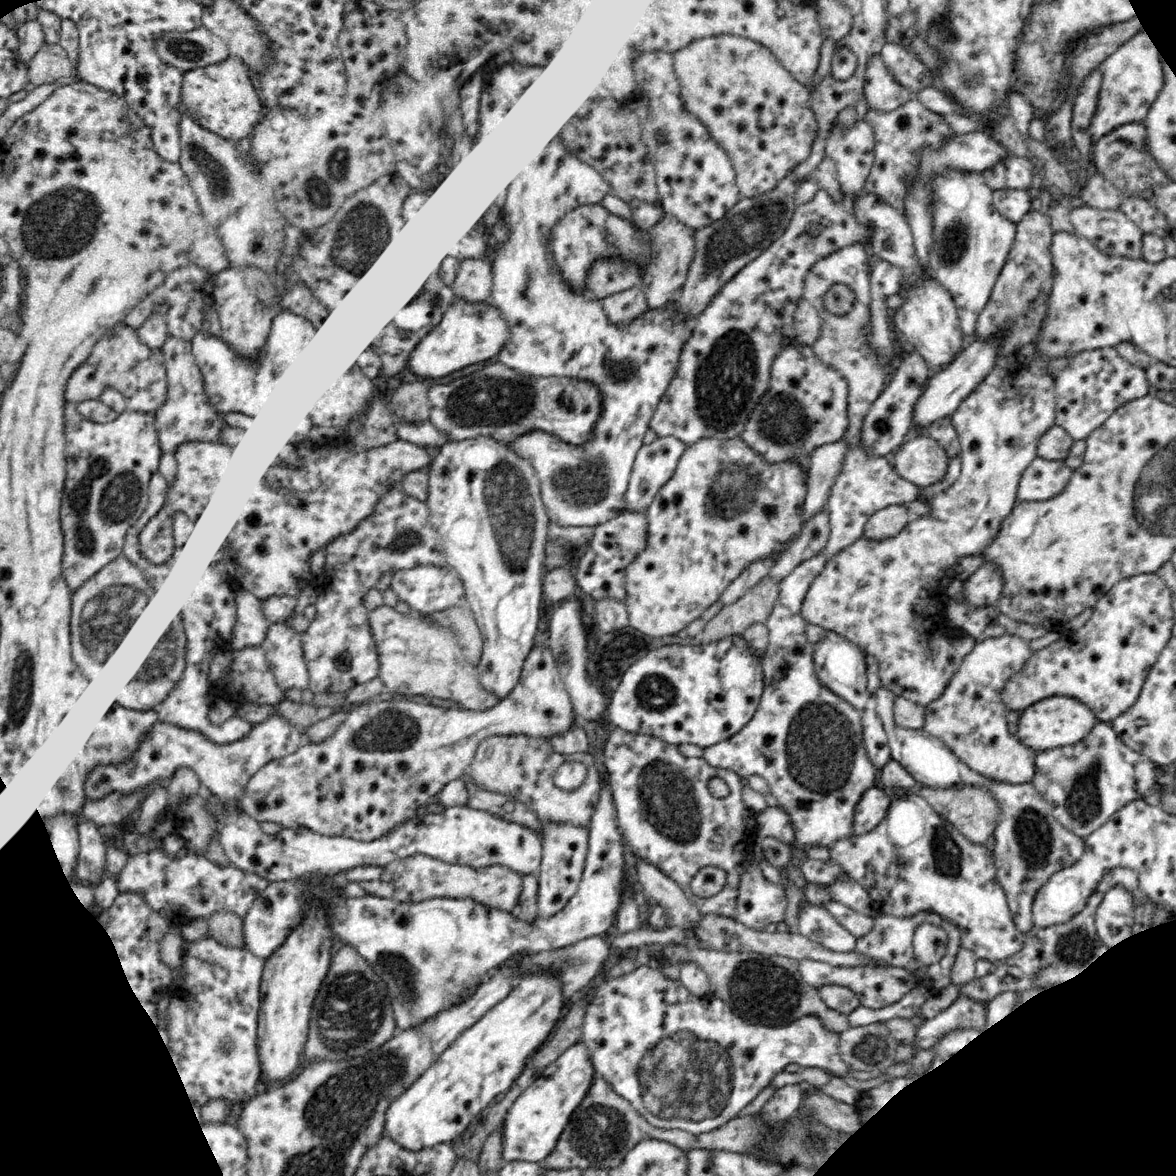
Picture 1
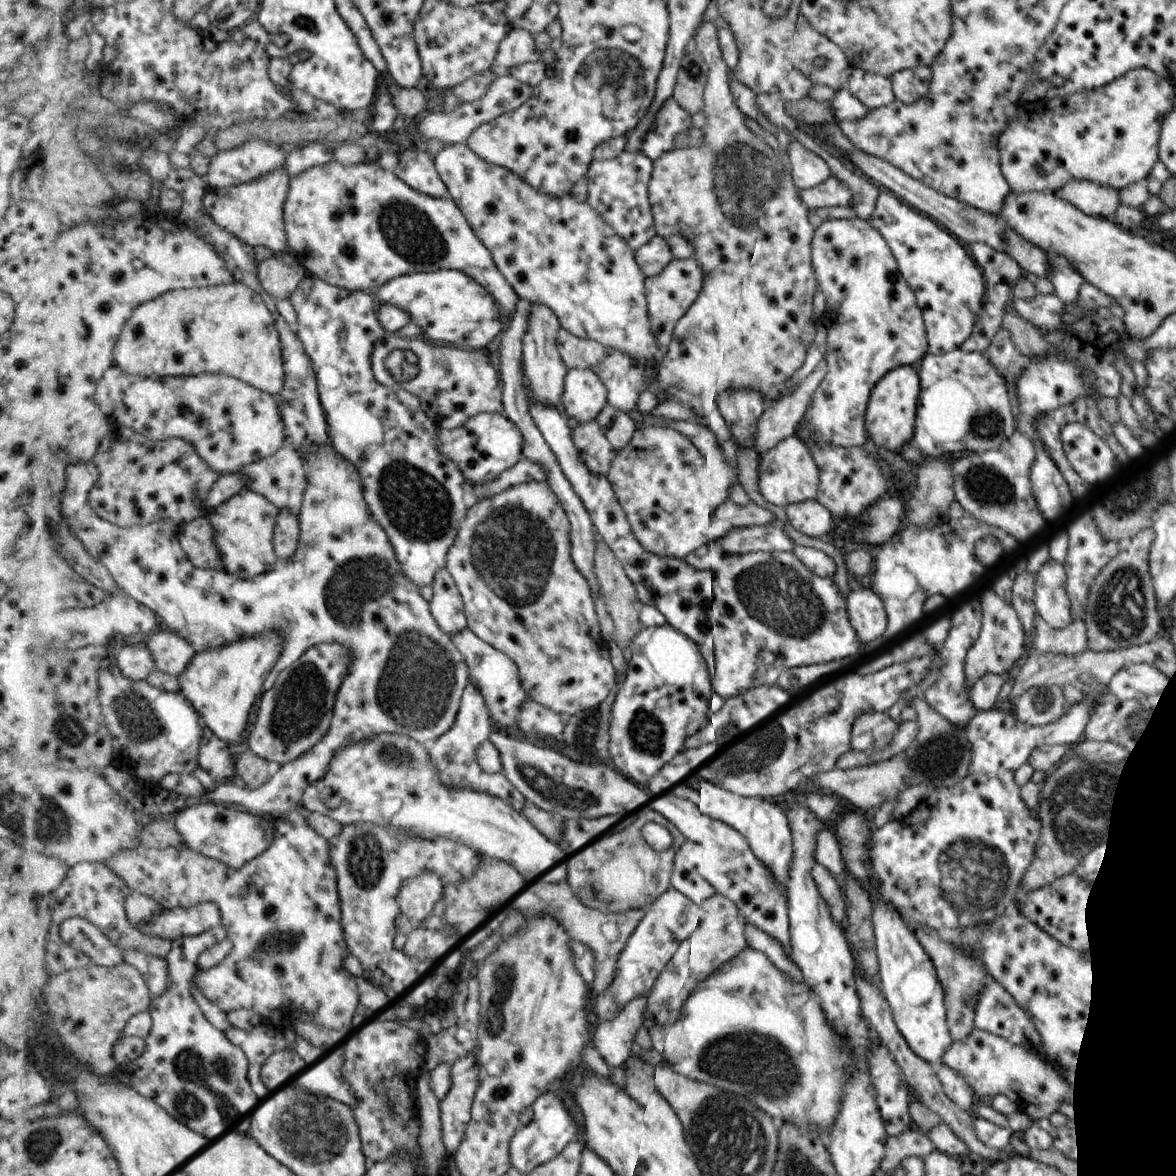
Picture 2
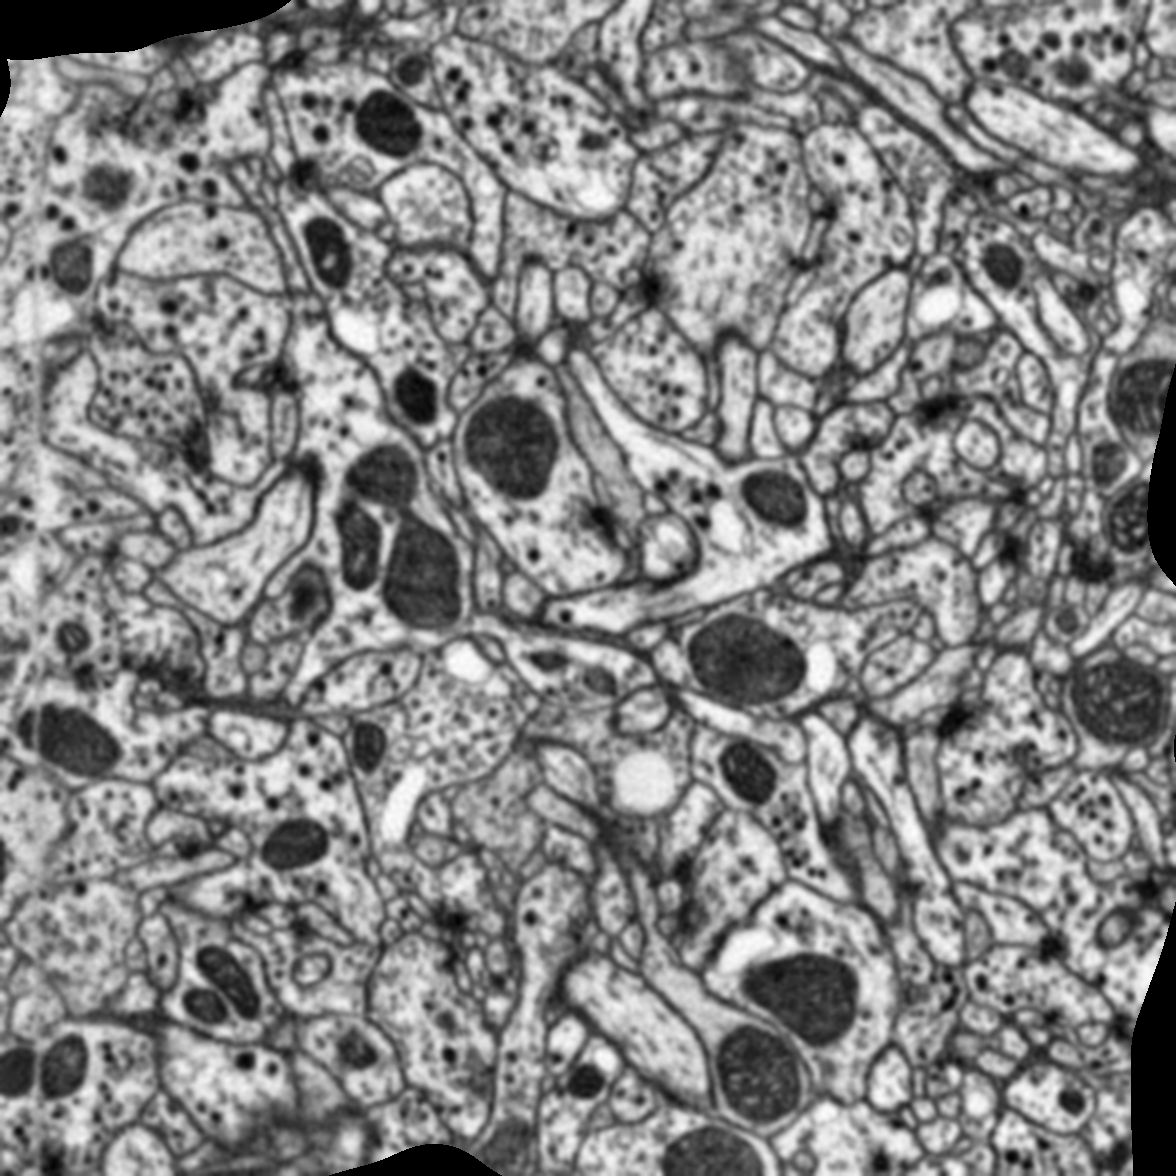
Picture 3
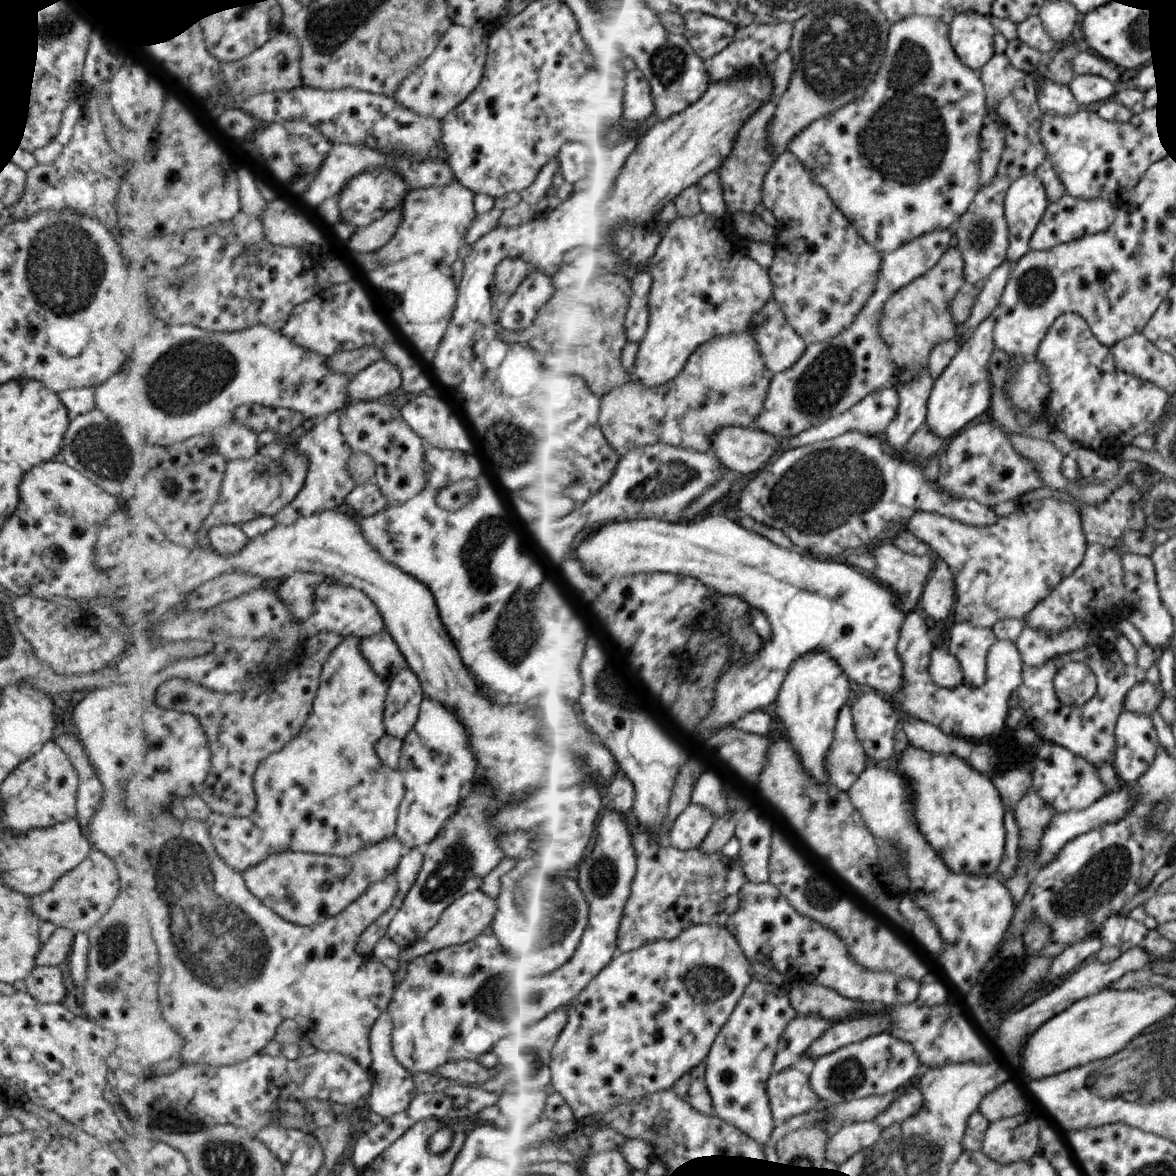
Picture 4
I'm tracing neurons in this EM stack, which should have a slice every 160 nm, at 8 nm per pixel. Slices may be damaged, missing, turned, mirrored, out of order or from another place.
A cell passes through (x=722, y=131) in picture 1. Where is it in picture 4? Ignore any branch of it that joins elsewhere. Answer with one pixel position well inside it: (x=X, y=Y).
(x=309, y=888)

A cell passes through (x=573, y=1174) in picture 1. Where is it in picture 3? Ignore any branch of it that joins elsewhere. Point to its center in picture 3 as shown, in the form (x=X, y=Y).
(x=1008, y=978)

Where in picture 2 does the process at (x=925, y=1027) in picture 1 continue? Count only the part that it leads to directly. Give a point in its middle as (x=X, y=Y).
(x=1052, y=601)

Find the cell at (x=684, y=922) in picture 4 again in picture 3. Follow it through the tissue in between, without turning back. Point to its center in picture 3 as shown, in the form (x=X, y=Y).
(x=533, y=233)

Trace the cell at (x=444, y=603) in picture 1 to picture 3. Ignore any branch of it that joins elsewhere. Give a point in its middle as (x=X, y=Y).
(x=435, y=815)

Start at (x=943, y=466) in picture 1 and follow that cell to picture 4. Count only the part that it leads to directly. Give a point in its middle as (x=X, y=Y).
(x=693, y=826)

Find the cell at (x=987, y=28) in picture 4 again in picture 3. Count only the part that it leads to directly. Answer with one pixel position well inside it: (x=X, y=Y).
(x=888, y=1090)

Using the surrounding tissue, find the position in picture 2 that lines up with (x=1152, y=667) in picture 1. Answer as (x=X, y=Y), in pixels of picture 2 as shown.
(x=895, y=278)

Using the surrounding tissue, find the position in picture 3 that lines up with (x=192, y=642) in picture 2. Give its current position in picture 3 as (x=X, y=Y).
(x=190, y=547)

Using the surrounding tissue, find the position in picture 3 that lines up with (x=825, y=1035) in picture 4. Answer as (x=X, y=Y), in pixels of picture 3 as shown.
(x=708, y=90)

